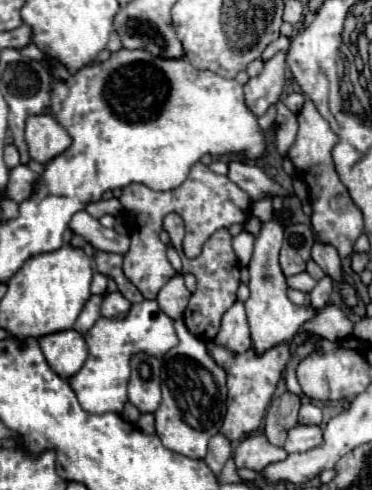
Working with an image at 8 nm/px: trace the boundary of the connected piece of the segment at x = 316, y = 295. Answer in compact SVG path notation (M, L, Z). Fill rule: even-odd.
M323 277L323 279L315 285L315 289L309 293L309 295L311 295L311 305L313 305L315 309L323 309L325 303L327 303L327 299L329 299L329 295L331 295L331 291L333 291L331 279L329 279L329 277Z

